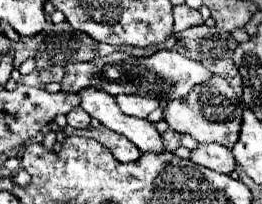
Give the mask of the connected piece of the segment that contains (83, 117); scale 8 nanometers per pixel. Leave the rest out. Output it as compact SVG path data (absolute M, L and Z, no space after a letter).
M73 108L67 114L67 124L73 126L73 128L87 128L91 124L91 118L83 108Z

